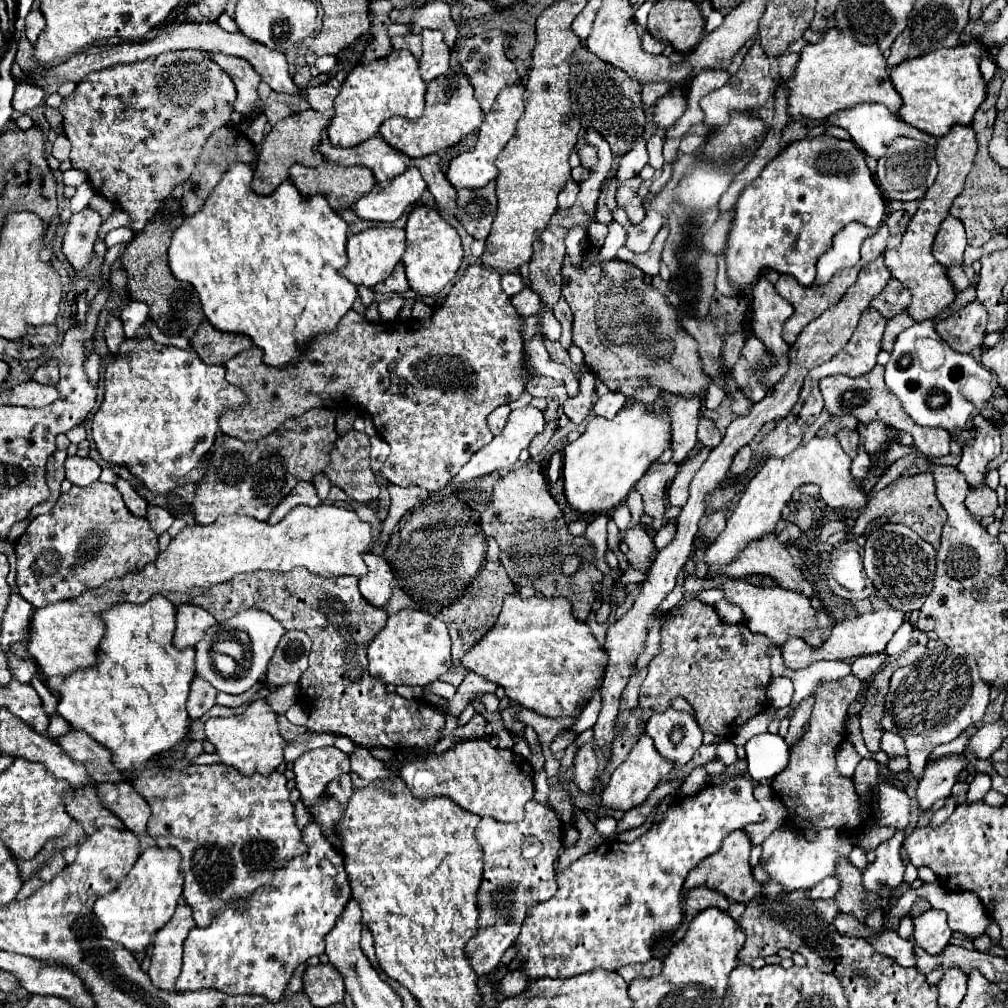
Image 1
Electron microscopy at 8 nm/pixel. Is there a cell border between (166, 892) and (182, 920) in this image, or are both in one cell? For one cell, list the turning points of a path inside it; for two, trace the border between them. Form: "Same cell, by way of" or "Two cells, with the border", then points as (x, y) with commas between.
Two cells, with the border (153, 945), (157, 931), (160, 931), (160, 928), (163, 928), (172, 919), (176, 906), (178, 905), (178, 900), (182, 897)

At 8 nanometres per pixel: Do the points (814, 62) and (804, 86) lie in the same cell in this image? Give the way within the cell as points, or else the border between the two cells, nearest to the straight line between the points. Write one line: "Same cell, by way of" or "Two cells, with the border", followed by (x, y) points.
Same cell, by way of (804, 73)

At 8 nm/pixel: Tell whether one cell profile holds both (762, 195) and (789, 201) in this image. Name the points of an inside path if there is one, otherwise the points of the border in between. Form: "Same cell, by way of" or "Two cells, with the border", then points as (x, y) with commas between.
Same cell, by way of (775, 199)

